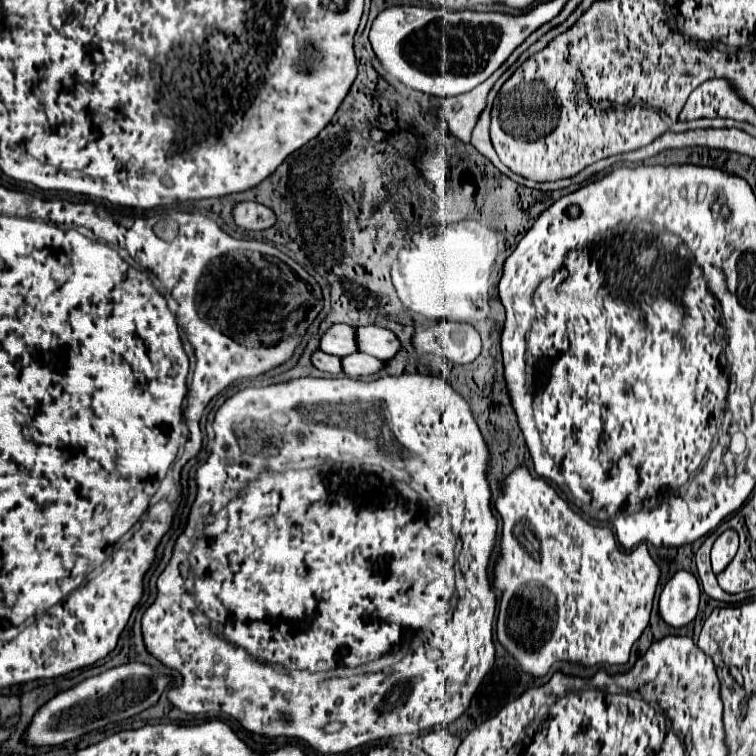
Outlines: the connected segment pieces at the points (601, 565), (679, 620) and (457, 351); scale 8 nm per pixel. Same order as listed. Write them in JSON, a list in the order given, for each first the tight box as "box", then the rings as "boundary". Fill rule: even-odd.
[{"box":[494,467,660,677],"boundary":[[[518,467],[504,485],[502,497],[496,499],[496,509],[502,517],[502,559],[498,561],[498,567],[494,569],[496,579],[494,579],[494,587],[502,593],[500,595],[500,613],[498,613],[498,623],[496,623],[496,635],[498,641],[506,647],[506,651],[520,663],[520,667],[534,675],[534,677],[542,677],[548,673],[548,669],[556,663],[556,661],[574,661],[574,663],[582,663],[582,665],[600,665],[600,663],[608,663],[608,665],[622,665],[628,661],[630,657],[630,649],[634,645],[634,641],[642,635],[644,627],[648,625],[650,619],[650,611],[652,611],[652,599],[654,599],[654,591],[660,579],[660,569],[658,565],[652,561],[652,557],[648,555],[646,545],[638,545],[636,551],[618,551],[616,539],[612,535],[612,529],[609,526],[595,526],[586,523],[580,513],[576,512],[544,479],[534,479],[530,477],[526,467]]]},{"box":[658,571,700,627],"boundary":[[[678,571],[662,589],[658,611],[660,617],[672,627],[688,625],[700,603],[700,585],[690,571]]]},{"box":[412,321,480,363],"boundary":[[[440,321],[426,329],[416,329],[412,345],[418,353],[440,355],[452,363],[472,363],[480,351],[480,335],[468,323]]]}]

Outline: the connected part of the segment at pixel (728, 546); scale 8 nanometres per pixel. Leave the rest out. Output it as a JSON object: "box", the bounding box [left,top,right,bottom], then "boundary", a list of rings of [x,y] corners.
{"box":[712,529,738,575],"boundary":[[[728,529],[728,531],[724,531],[718,539],[716,539],[716,543],[714,543],[714,547],[712,547],[712,571],[718,575],[718,573],[722,573],[726,567],[728,567],[728,563],[734,559],[734,555],[736,555],[736,549],[738,549],[738,535],[736,535],[736,531],[734,529]]]}

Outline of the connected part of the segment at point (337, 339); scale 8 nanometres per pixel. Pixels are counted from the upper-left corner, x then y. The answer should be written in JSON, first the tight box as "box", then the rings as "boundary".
{"box":[318,325,358,357],"boundary":[[[332,325],[322,335],[318,347],[336,357],[346,357],[350,353],[356,353],[358,349],[354,341],[354,329],[350,325]]]}

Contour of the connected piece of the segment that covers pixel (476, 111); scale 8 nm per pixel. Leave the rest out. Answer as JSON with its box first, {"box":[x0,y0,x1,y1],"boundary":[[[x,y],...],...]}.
{"box":[438,65,508,143],"boundary":[[[502,65],[496,73],[492,73],[484,83],[480,83],[478,87],[474,87],[468,93],[456,95],[456,97],[448,97],[442,99],[442,105],[438,109],[438,117],[444,119],[450,127],[450,133],[454,137],[458,137],[460,141],[468,143],[470,141],[470,133],[472,127],[476,125],[476,119],[480,115],[480,111],[484,109],[484,99],[486,93],[492,89],[494,81],[508,69],[508,65]]]}

